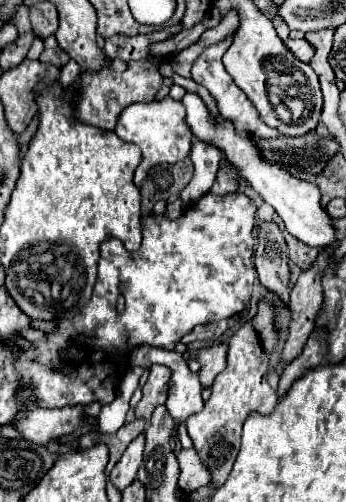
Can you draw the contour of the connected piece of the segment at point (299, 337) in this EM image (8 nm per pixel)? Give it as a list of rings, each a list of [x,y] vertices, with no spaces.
[[[330,248],[324,250],[318,260],[310,266],[310,270],[304,270],[294,284],[290,292],[290,328],[288,336],[284,340],[284,348],[280,352],[280,362],[290,364],[296,356],[300,356],[312,328],[314,318],[322,302],[322,284],[320,284],[320,270],[328,264]]]

